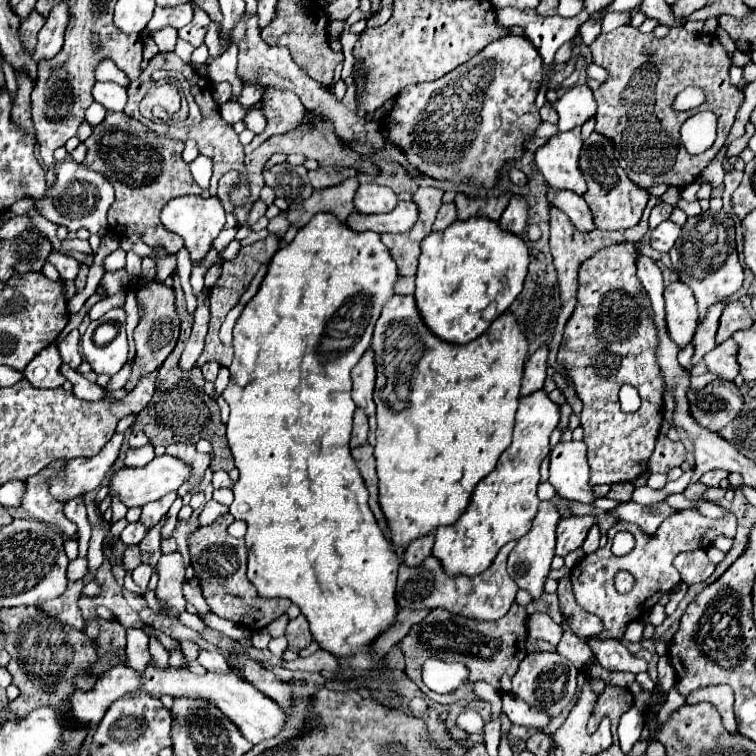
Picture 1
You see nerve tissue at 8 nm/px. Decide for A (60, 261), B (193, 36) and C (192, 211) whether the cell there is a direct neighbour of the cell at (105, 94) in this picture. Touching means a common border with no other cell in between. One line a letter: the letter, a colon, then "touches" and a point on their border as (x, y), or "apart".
A: apart
B: apart
C: apart

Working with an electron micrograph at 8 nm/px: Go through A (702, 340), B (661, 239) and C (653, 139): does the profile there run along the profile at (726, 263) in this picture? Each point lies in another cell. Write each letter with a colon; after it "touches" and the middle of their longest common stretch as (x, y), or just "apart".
A: touches (710, 306)
B: touches (676, 240)
C: apart

